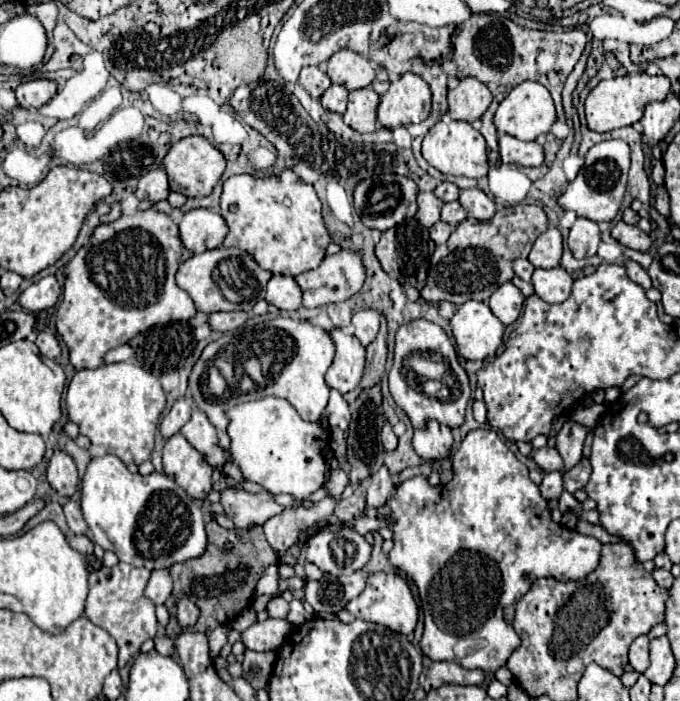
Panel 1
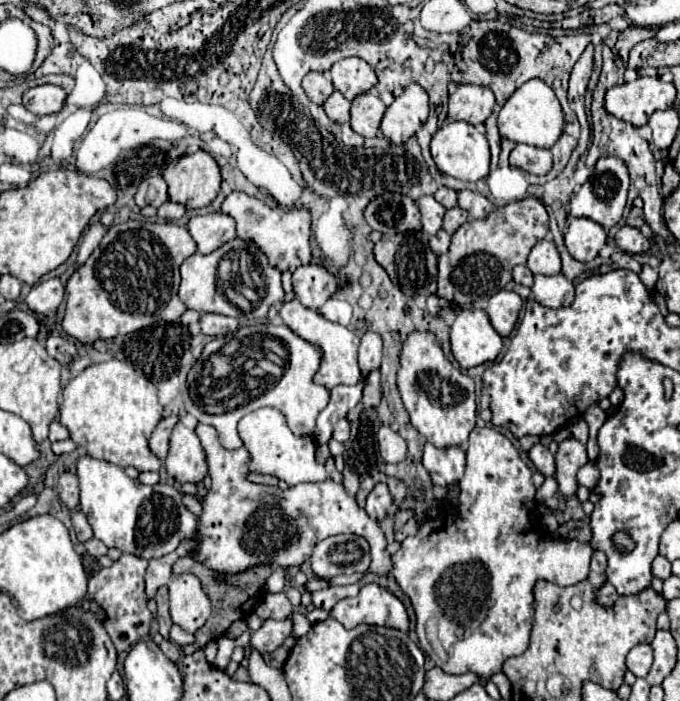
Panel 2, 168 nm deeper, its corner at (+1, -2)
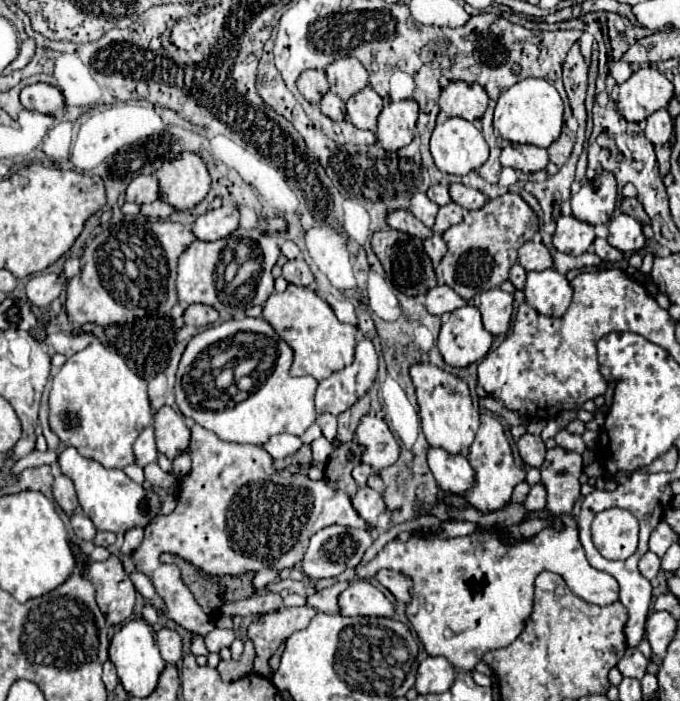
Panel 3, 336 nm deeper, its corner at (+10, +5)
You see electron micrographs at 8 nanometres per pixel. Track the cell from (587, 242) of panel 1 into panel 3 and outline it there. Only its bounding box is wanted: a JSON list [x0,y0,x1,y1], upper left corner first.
[554,216,594,256]

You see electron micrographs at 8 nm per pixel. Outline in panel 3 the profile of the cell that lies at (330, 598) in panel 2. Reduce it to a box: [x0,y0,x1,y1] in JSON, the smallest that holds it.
[308,582,348,614]

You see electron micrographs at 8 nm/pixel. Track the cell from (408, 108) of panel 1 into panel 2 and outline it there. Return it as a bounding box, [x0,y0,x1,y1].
[381,83,429,143]

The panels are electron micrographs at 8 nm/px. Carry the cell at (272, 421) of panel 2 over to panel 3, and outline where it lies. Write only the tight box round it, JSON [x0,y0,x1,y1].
[264,434,302,458]

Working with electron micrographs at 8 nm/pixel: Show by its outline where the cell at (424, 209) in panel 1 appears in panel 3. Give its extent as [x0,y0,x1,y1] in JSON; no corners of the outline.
[408,194,438,226]

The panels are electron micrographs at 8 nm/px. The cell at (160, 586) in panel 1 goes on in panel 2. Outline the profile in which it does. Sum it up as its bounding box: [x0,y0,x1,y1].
[145,423,391,599]

